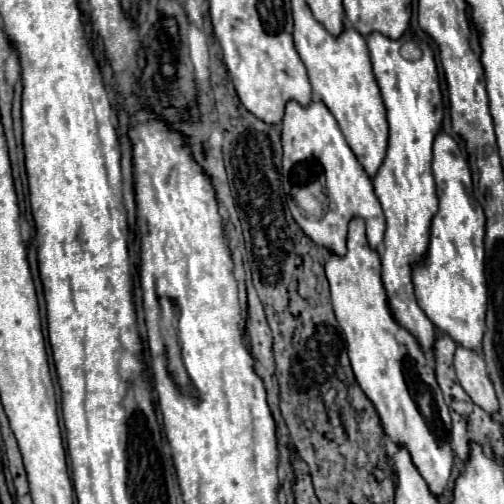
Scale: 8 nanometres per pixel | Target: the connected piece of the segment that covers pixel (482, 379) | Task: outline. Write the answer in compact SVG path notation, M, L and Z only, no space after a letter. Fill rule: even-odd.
M458 347L454 355L454 369L462 389L470 395L470 399L490 413L490 417L494 417L498 413L498 399L494 383L486 373L484 357L472 349Z

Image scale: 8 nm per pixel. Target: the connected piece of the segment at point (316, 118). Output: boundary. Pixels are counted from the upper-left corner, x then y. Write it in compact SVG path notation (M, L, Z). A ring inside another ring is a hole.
M288 101L284 109L284 119L282 119L282 147L284 147L284 159L282 159L282 175L286 177L286 169L292 169L294 165L314 159L322 165L324 175L326 175L326 197L328 197L328 213L324 217L316 219L306 219L302 217L300 209L290 203L290 211L296 219L296 223L302 227L302 231L318 245L324 245L332 253L344 255L346 253L346 231L348 231L348 221L352 217L362 217L366 221L366 237L372 247L378 247L384 239L384 215L378 197L374 195L372 181L368 173L362 169L358 163L356 155L348 147L334 115L322 101L312 101L310 105L302 107L296 101Z

